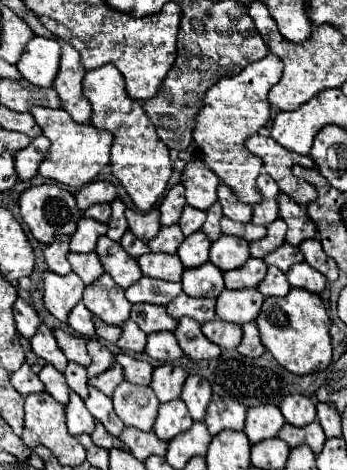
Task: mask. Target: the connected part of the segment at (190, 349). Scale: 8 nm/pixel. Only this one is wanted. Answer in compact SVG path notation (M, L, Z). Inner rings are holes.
M182 318L178 322L178 328L174 332L174 336L178 338L180 348L184 350L184 354L192 360L202 360L202 358L218 358L218 354L222 352L220 346L212 344L200 330L200 324L192 318Z

